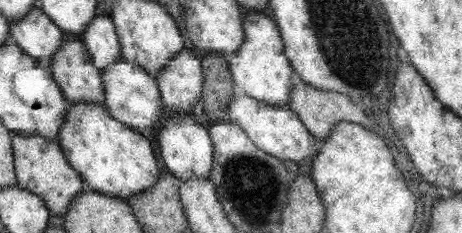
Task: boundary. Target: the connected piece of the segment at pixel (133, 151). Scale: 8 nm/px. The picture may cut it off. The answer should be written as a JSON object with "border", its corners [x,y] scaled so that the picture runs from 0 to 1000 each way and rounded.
{"border":[[[147,446],[139,541],[123,614],[147,704],[182,777],[186,811],[253,854],[279,858],[305,820],[338,798],[344,721],[327,618],[297,562],[271,549],[223,451]]]}

